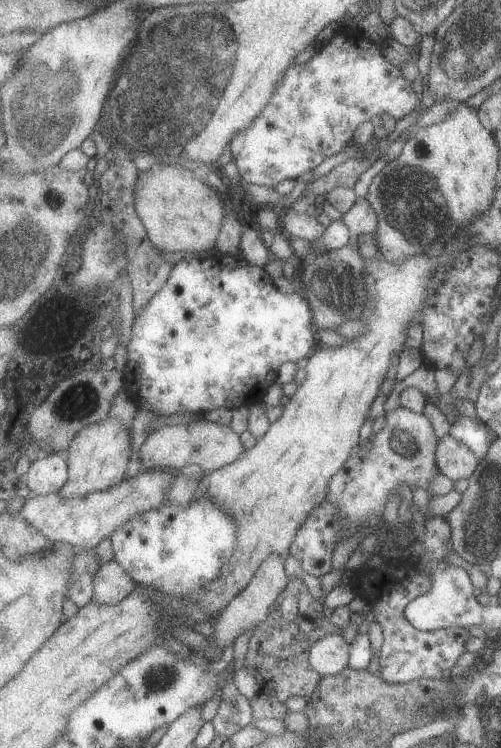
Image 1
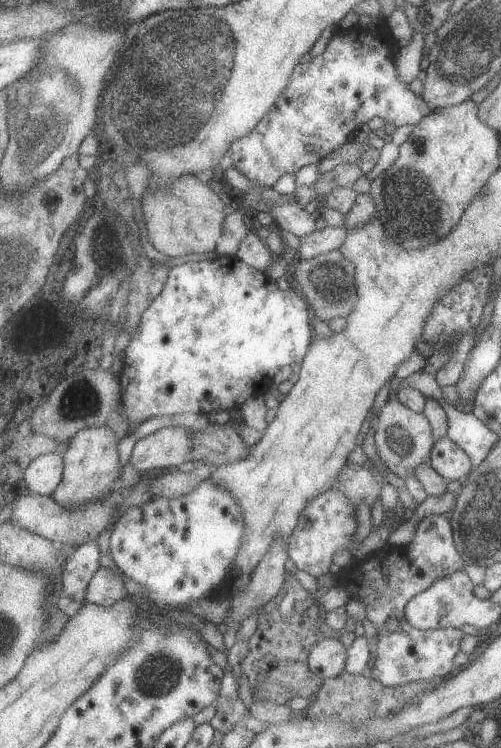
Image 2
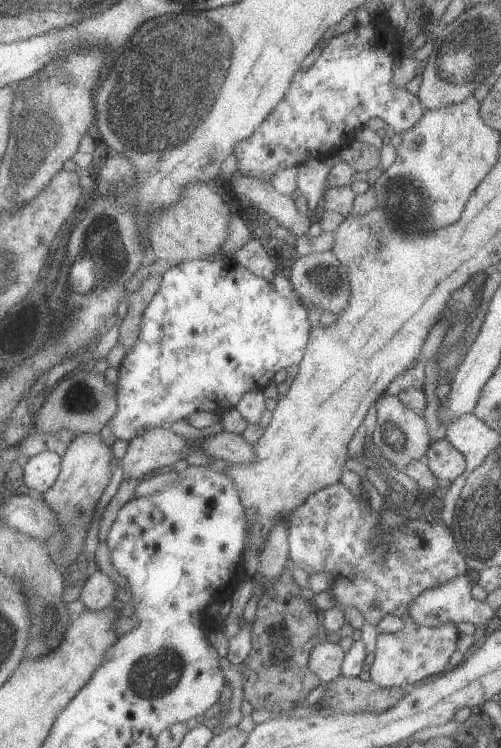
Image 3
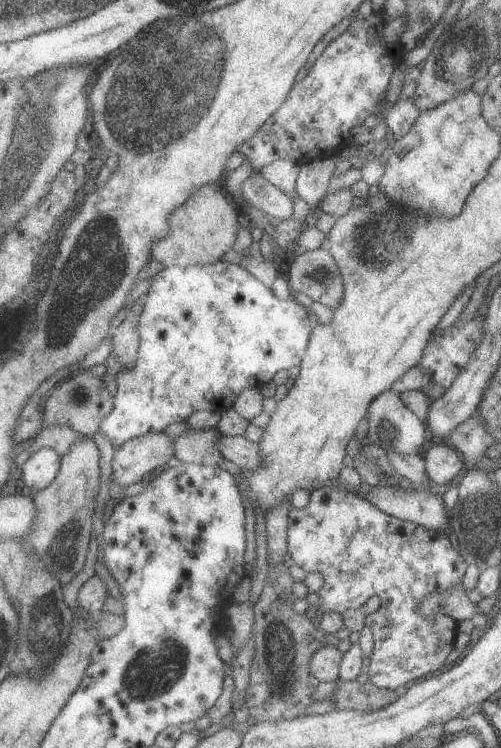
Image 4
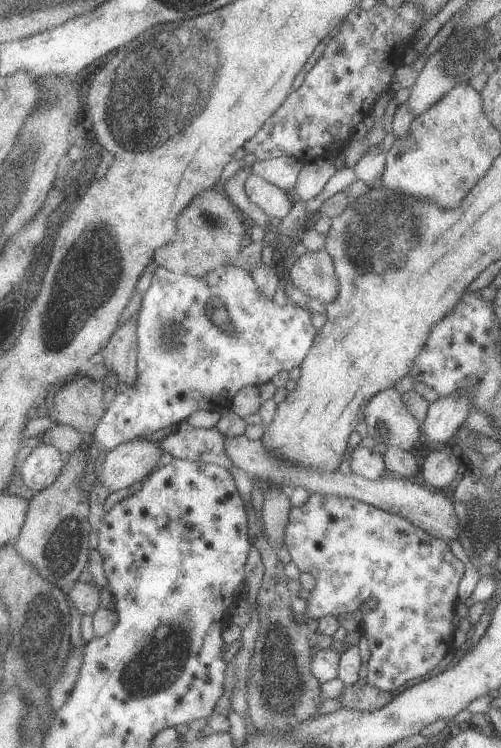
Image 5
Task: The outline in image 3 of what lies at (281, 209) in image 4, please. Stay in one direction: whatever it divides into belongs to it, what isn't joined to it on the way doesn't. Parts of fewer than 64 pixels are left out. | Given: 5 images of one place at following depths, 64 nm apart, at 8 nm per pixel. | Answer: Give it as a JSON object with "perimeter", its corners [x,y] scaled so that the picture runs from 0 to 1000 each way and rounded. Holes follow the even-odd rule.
{"perimeter":[[[473,229],[455,238],[473,262],[489,262],[521,283],[545,290],[593,318],[621,307],[625,298],[617,297],[617,289],[597,282],[581,263],[561,259],[543,243],[481,234]]]}

